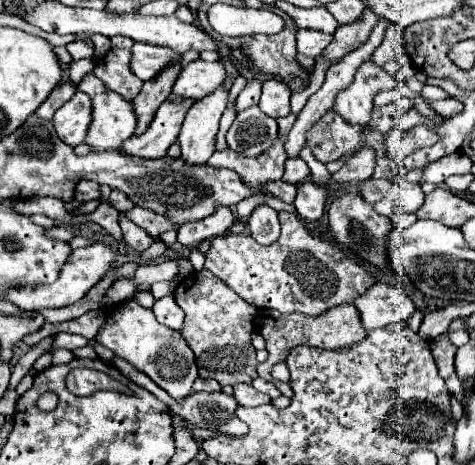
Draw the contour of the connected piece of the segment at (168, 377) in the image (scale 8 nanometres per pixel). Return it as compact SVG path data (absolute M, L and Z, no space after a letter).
M136 301L132 303L118 303L110 309L104 329L98 333L96 341L118 357L132 363L138 371L146 373L158 387L162 387L170 397L184 399L192 393L192 383L198 377L194 353L188 343L182 339L178 331L172 331L160 325L150 309L140 307Z

